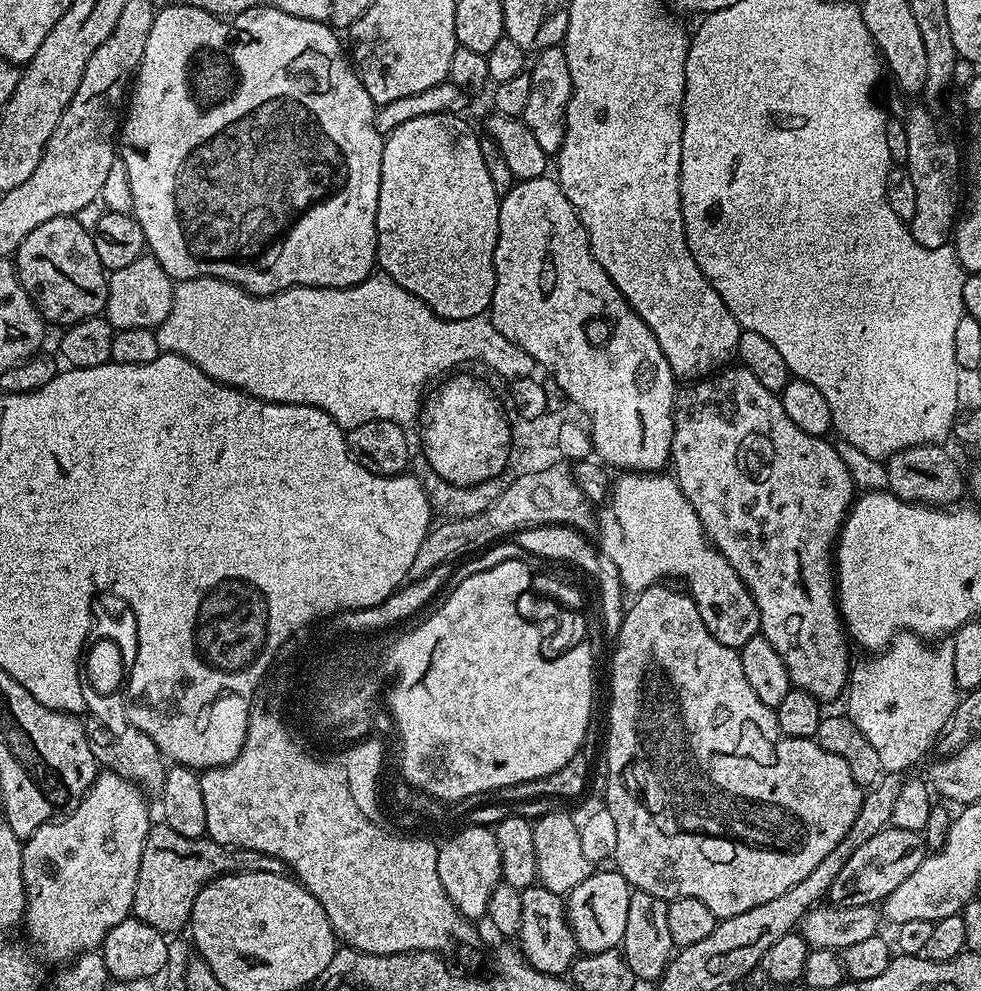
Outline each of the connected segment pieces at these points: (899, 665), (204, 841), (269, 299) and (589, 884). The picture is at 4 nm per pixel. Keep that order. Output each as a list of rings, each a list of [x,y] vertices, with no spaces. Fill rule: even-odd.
[[[896,638],[893,639],[892,643],[888,645],[886,649],[883,649],[880,653],[877,653],[874,657],[871,657],[870,661],[866,664],[856,667],[851,671],[850,674],[850,685],[848,688],[848,709],[847,713],[849,719],[855,722],[860,732],[870,742],[874,750],[877,751],[879,756],[879,762],[881,767],[889,773],[896,774],[903,772],[910,764],[918,761],[922,756],[926,755],[928,750],[935,747],[935,744],[939,741],[941,733],[947,728],[948,724],[951,723],[953,713],[956,712],[956,707],[960,701],[960,692],[956,686],[956,679],[954,678],[953,670],[953,658],[952,651],[949,647],[944,646],[940,650],[934,650],[932,648],[925,648],[925,644],[921,639],[918,638]]]
[[[166,826],[153,827],[142,850],[136,897],[132,903],[135,919],[154,926],[159,932],[171,934],[192,919],[196,896],[212,880],[230,872],[273,872],[285,875],[286,866],[270,854],[258,850],[220,844],[211,838],[186,838]]]
[[[373,274],[360,284],[351,284],[348,288],[287,288],[284,292],[274,293],[273,296],[254,296],[245,288],[231,284],[229,280],[215,280],[213,276],[200,276],[197,280],[181,280],[174,288],[170,314],[166,322],[162,322],[159,328],[155,329],[155,334],[164,352],[177,352],[178,355],[197,364],[207,376],[220,381],[221,384],[240,388],[243,392],[249,392],[251,396],[257,396],[260,400],[269,400],[275,404],[305,404],[321,408],[326,414],[330,414],[330,418],[334,418],[334,422],[338,422],[340,428],[345,430],[354,426],[362,426],[362,422],[374,422],[375,420],[389,420],[401,426],[408,426],[411,420],[413,423],[417,419],[421,411],[420,391],[423,390],[424,383],[432,379],[435,381],[441,374],[448,374],[459,369],[456,367],[466,363],[467,360],[477,360],[478,363],[485,364],[490,371],[505,376],[505,381],[508,382],[531,377],[535,373],[532,371],[537,371],[538,368],[536,360],[525,348],[510,342],[510,338],[498,334],[498,330],[487,315],[465,320],[447,320],[434,314],[434,310],[430,310],[426,302],[402,290],[398,282],[394,282],[383,274]]]
[[[593,871],[574,890],[567,893],[568,924],[576,935],[576,947],[581,953],[601,952],[620,948],[626,934],[626,914],[630,914],[630,898],[633,889],[622,873]]]

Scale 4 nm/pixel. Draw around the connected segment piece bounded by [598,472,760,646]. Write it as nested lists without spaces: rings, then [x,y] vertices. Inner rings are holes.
[[[624,472],[617,475],[620,477],[612,484],[608,505],[598,512],[599,551],[603,553],[611,567],[612,564],[616,567],[615,575],[621,585],[627,591],[629,588],[632,594],[639,594],[654,584],[667,581],[667,576],[681,576],[688,583],[687,591],[696,603],[700,617],[714,634],[714,638],[718,638],[718,642],[733,646],[750,642],[750,638],[760,632],[760,615],[754,598],[748,592],[748,587],[742,582],[740,575],[734,570],[734,566],[730,566],[727,558],[709,540],[694,506],[686,498],[680,485],[671,475],[664,475],[655,472]]]

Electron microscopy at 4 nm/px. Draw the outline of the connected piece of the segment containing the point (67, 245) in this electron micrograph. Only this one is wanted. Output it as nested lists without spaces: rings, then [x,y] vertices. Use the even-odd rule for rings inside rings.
[[[76,216],[50,218],[50,222],[42,222],[42,226],[38,226],[38,230],[26,234],[26,238],[18,246],[14,263],[16,274],[27,290],[28,297],[36,303],[40,315],[49,325],[67,326],[103,313],[108,297],[109,273],[98,258],[98,250],[94,250],[91,231],[84,229]]]

